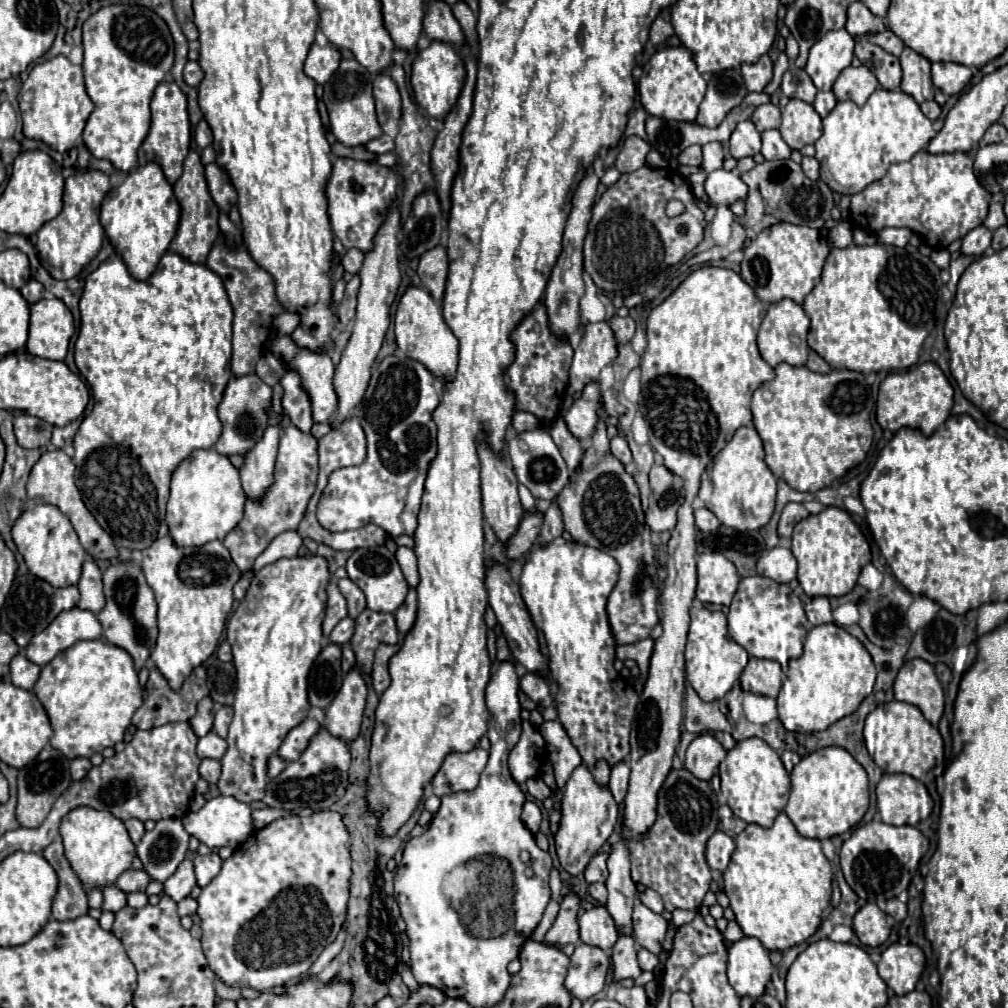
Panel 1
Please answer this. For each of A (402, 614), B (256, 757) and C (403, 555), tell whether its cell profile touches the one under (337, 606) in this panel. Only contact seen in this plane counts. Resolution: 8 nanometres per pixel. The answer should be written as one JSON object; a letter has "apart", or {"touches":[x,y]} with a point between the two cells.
{"A":"apart","B":{"touches":[325,610]},"C":"apart"}

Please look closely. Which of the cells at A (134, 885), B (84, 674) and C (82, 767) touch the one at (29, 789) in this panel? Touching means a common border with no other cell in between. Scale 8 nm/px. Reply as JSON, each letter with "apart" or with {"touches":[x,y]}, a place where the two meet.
{"A":"apart","B":{"touches":[60,751]},"C":{"touches":[69,771]}}

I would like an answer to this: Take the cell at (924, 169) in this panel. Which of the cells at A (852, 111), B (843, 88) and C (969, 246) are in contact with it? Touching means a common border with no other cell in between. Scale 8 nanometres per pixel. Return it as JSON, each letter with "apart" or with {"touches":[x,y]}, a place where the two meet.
{"A":{"touches":[887,170]},"B":"apart","C":{"touches":[971,229]}}

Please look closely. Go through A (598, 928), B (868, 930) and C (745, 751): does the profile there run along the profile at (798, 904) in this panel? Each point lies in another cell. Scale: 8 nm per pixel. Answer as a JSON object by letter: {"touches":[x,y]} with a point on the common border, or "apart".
{"A":"apart","B":"apart","C":{"touches":[762,825]}}

